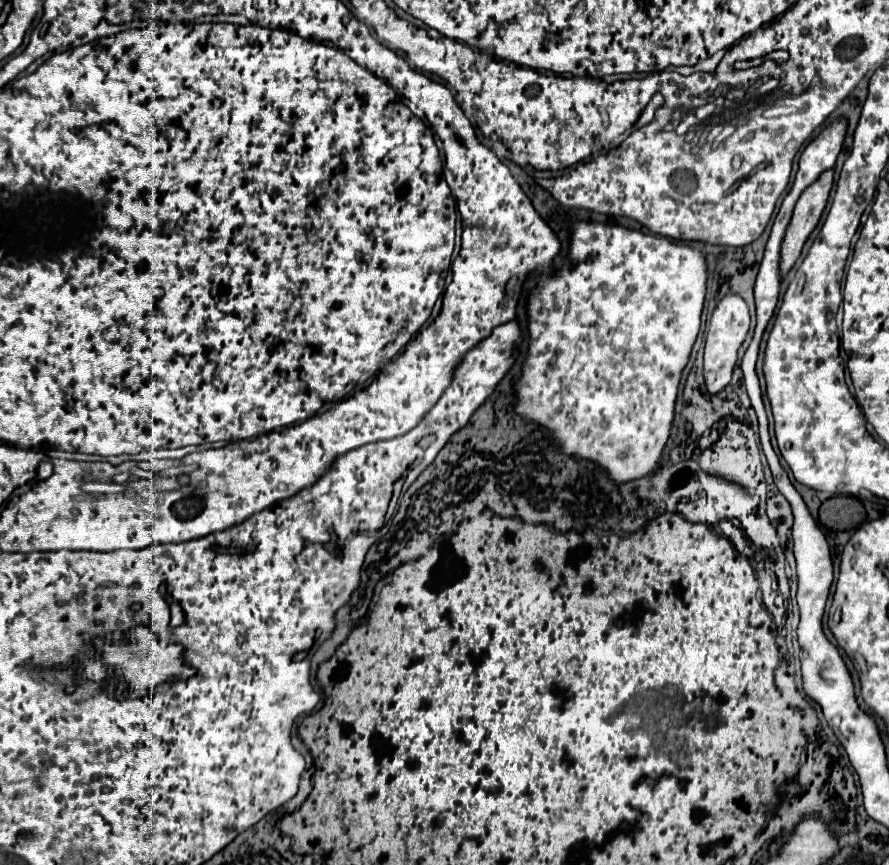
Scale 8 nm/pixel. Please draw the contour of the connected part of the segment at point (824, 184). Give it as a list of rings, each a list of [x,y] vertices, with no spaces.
[[[832,170],[824,172],[806,192],[802,192],[802,196],[794,208],[792,220],[786,228],[782,248],[780,248],[780,276],[782,278],[792,270],[792,266],[800,258],[804,242],[816,228],[816,224],[826,208],[828,194],[832,188],[832,174],[834,174]]]

